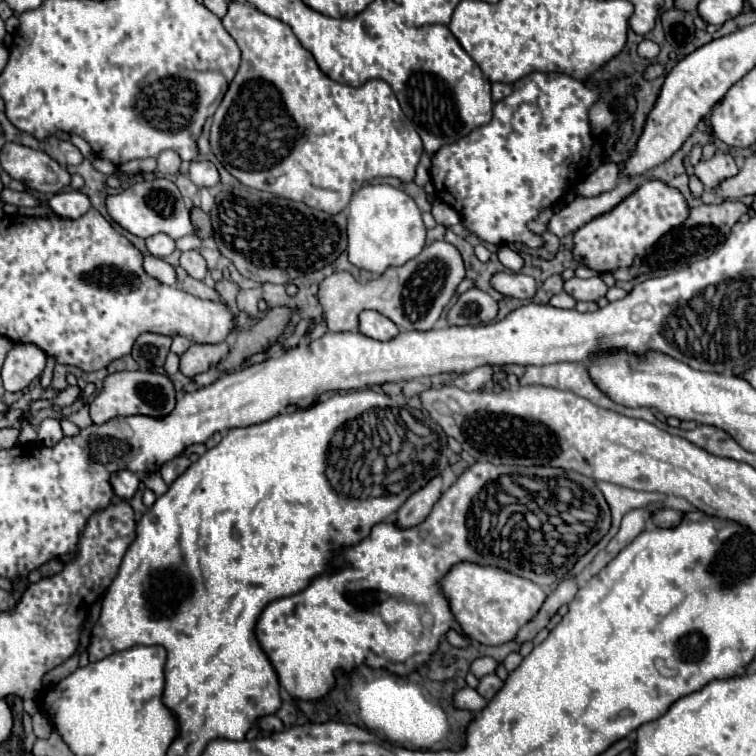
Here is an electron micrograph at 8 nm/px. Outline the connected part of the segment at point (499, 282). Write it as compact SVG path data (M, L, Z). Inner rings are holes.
M496 273L492 285L506 297L532 299L536 295L536 281L522 273Z

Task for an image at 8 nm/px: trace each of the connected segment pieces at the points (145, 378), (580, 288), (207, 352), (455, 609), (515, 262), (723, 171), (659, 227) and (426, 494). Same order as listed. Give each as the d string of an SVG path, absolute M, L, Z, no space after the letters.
M118 371L104 377L102 389L90 403L90 417L96 425L102 425L114 417L130 417L130 415L148 415L154 419L162 419L172 413L174 405L176 405L176 387L170 381L170 377L152 371Z
M600 275L590 277L590 279L580 279L580 277L572 277L570 281L564 283L564 291L570 293L576 301L596 301L598 297L604 297L608 287L602 281Z
M222 341L218 345L200 345L192 343L186 353L180 355L180 371L186 377L196 377L204 371L208 371L212 365L218 365L222 357L226 357L228 345Z
M462 561L454 565L446 577L440 581L442 595L450 603L450 611L458 621L462 633L466 633L472 641L484 645L504 645L512 641L522 625L526 625L546 601L546 591L532 583L530 579L518 577L510 571L478 565L470 561Z
M501 245L497 251L499 261L513 272L519 272L524 265L522 257L508 245Z
M716 151L710 159L700 159L694 169L696 169L694 171L696 177L704 183L704 187L708 191L710 189L714 191L722 179L728 179L728 177L738 173L734 157L730 153L724 153L724 151Z
M646 181L610 213L592 219L574 233L574 257L586 257L586 265L598 273L630 267L636 255L650 249L672 227L682 225L686 217L688 205L678 189L668 187L662 181Z
M434 477L426 487L414 493L394 515L394 525L400 529L410 529L420 525L432 511L434 503L442 493L442 477Z

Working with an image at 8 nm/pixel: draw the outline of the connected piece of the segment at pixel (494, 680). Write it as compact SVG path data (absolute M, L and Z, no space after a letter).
M492 673L492 675L484 675L476 687L476 691L484 697L484 699L492 699L496 695L496 691L502 687L502 681Z

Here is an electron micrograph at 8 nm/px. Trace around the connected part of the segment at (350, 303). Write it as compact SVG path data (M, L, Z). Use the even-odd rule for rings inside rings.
M434 241L418 257L402 267L390 267L368 283L360 283L348 271L338 271L318 285L318 301L324 307L328 331L358 331L358 315L374 309L392 319L402 331L430 331L440 319L444 307L452 301L456 287L466 277L464 261L458 249L446 241Z

